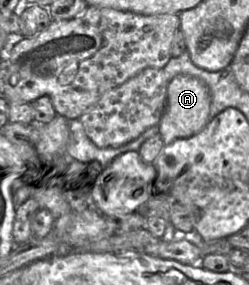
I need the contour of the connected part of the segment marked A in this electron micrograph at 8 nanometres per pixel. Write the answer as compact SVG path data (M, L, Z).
M182 74L172 78L167 84L166 105L158 123L158 135L164 144L200 132L210 121L210 103L209 90L198 78Z

